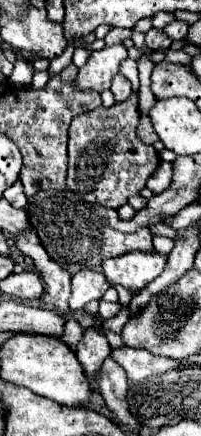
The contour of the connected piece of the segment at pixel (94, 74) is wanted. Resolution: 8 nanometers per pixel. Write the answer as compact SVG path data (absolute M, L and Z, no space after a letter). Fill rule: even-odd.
M123 44L105 46L99 52L93 52L83 68L77 74L77 88L81 90L109 90L111 80L119 74L121 62L127 58L127 48Z

